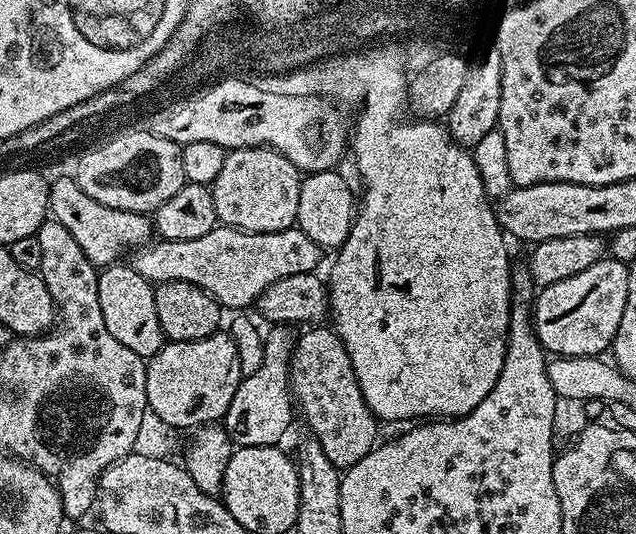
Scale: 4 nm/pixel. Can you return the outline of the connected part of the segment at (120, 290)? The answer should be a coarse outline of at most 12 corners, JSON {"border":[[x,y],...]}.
{"border":[[129,263],[97,275],[107,331],[146,359],[167,344],[154,282]]}

